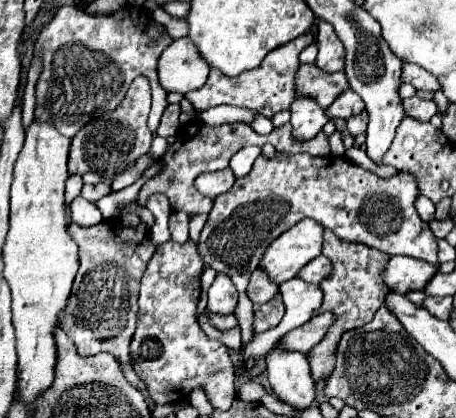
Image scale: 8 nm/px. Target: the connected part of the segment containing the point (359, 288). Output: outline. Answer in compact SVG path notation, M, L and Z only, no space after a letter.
M324 230L322 254L332 260L334 268L332 268L332 274L326 280L322 280L322 284L320 284L320 288L324 290L324 302L316 314L334 312L336 322L330 326L330 330L326 332L322 342L318 346L314 346L314 350L308 354L314 380L326 378L326 372L330 372L330 368L334 368L334 346L338 344L342 332L352 330L352 328L362 328L364 324L368 324L374 318L380 304L384 302L384 296L388 294L388 288L382 278L384 278L384 270L388 264L386 260L390 260L390 256L386 256L384 252L378 252L378 250L362 246L362 244L344 242L334 232Z

